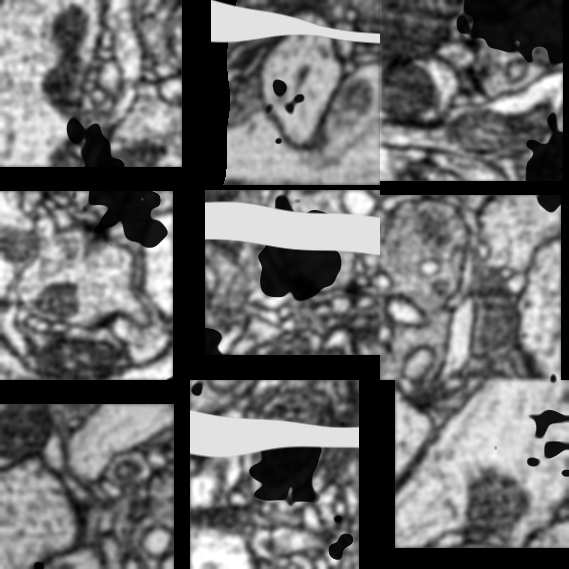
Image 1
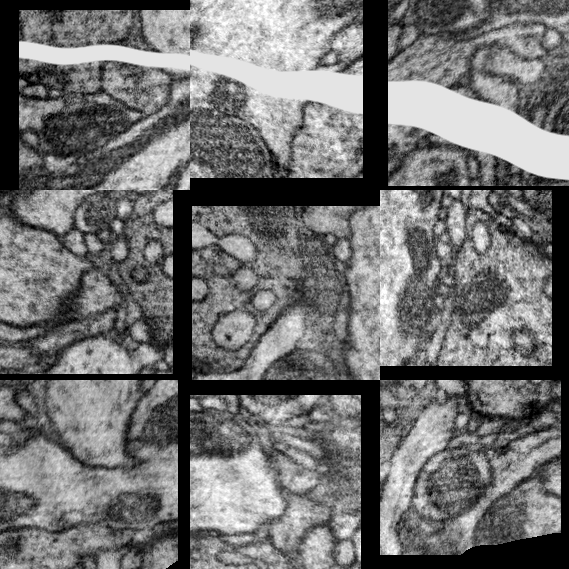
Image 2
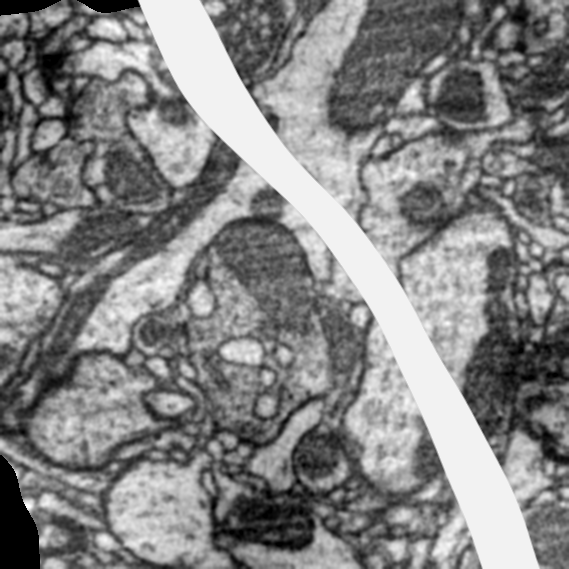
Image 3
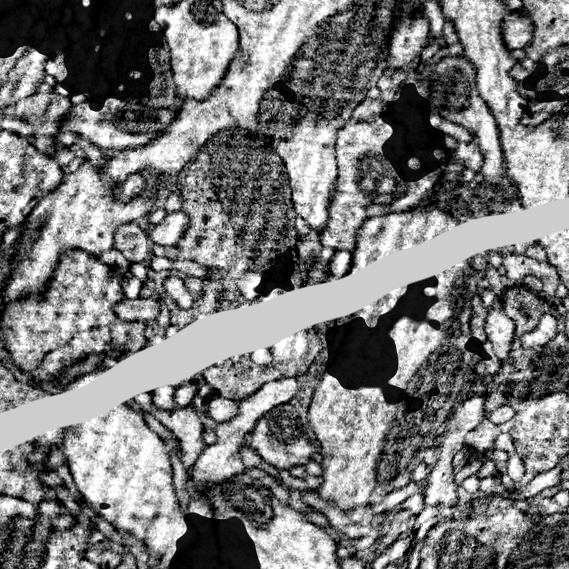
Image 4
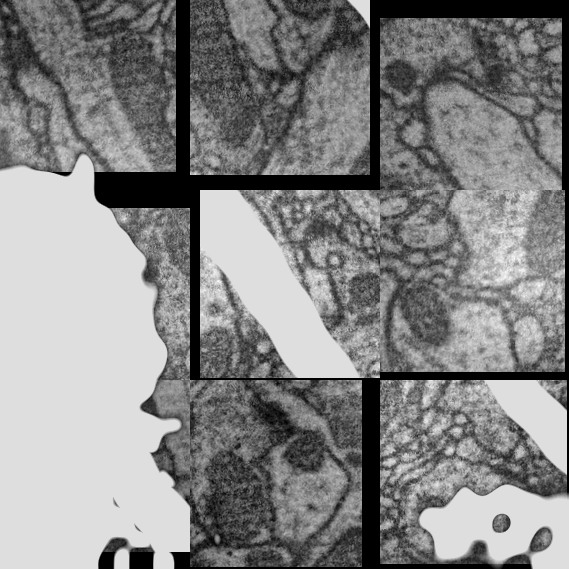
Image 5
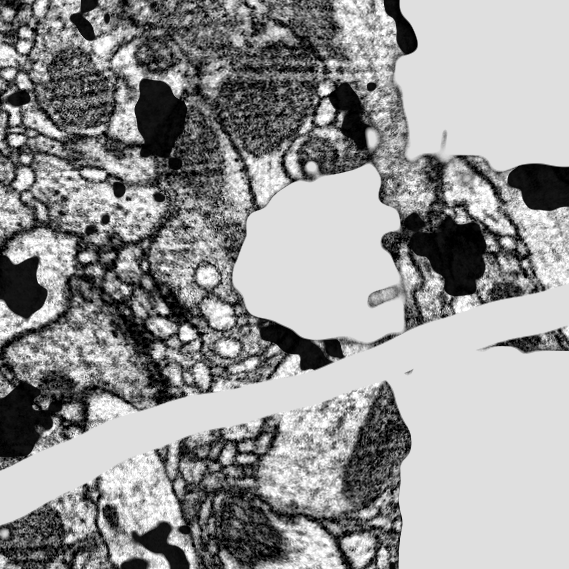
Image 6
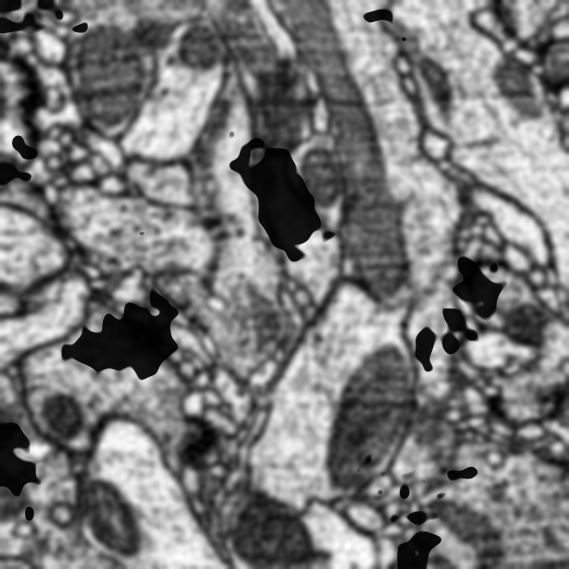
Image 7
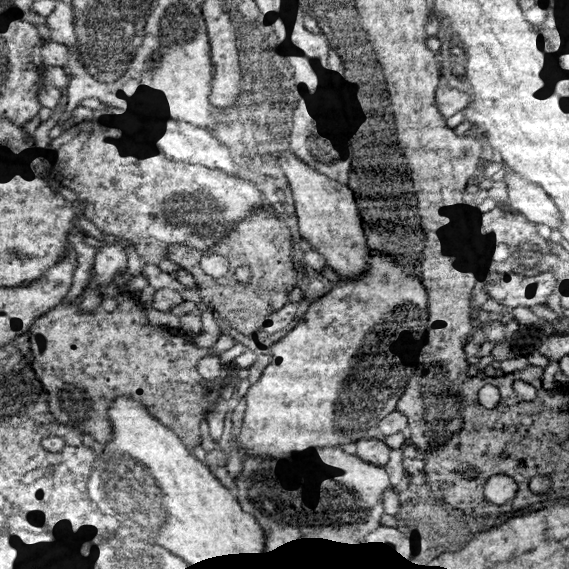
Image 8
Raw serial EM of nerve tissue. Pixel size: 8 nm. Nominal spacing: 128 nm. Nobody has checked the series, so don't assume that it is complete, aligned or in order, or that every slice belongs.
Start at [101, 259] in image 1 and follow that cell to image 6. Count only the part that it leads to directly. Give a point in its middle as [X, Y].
[35, 119]

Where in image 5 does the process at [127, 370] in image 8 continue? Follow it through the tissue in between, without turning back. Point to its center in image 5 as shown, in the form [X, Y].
[430, 34]

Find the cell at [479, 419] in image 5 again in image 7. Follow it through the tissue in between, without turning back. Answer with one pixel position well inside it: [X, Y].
[505, 301]

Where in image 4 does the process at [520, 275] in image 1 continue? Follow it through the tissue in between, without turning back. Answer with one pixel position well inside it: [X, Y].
[340, 265]

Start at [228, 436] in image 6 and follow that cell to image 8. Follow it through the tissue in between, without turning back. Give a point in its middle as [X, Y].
[189, 323]

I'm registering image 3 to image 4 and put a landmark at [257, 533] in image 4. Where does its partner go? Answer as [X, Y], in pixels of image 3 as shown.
[308, 562]

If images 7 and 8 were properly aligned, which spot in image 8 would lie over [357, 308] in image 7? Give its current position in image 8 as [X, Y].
[380, 261]

